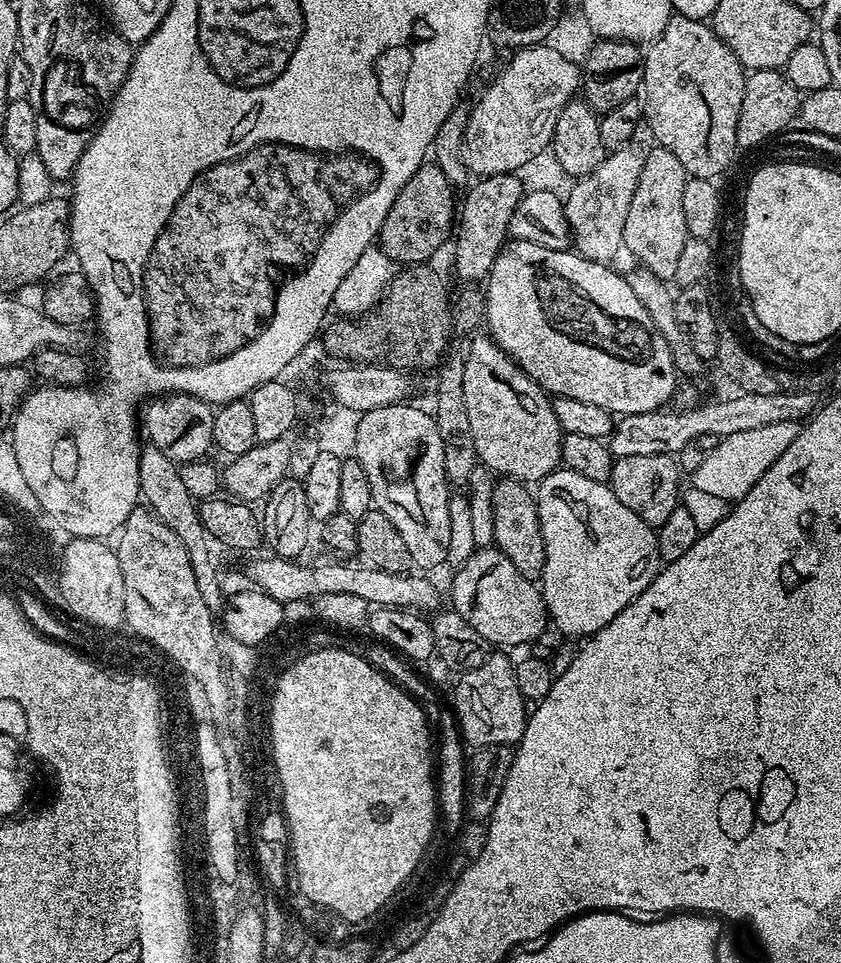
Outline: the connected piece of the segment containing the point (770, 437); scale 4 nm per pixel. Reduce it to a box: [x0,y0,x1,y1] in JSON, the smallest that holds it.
[690,421,801,502]

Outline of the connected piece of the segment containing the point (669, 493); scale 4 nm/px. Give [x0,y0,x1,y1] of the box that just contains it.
[608,454,682,529]

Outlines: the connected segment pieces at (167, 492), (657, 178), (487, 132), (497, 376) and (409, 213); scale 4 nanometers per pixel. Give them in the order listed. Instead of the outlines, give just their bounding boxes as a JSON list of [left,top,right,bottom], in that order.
[[139,443,226,614],[624,146,689,282],[464,43,582,178],[462,334,565,485],[378,160,457,266]]

